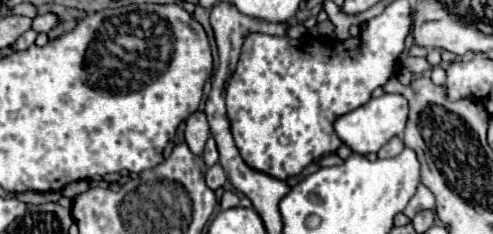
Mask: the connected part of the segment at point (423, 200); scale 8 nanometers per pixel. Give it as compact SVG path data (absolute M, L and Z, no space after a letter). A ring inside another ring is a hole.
M419 186L417 188L417 192L415 192L415 196L409 200L409 204L405 206L405 210L403 210L403 214L407 216L407 218L413 218L419 210L433 210L435 208L435 196L431 194L431 190L427 188L427 186Z

